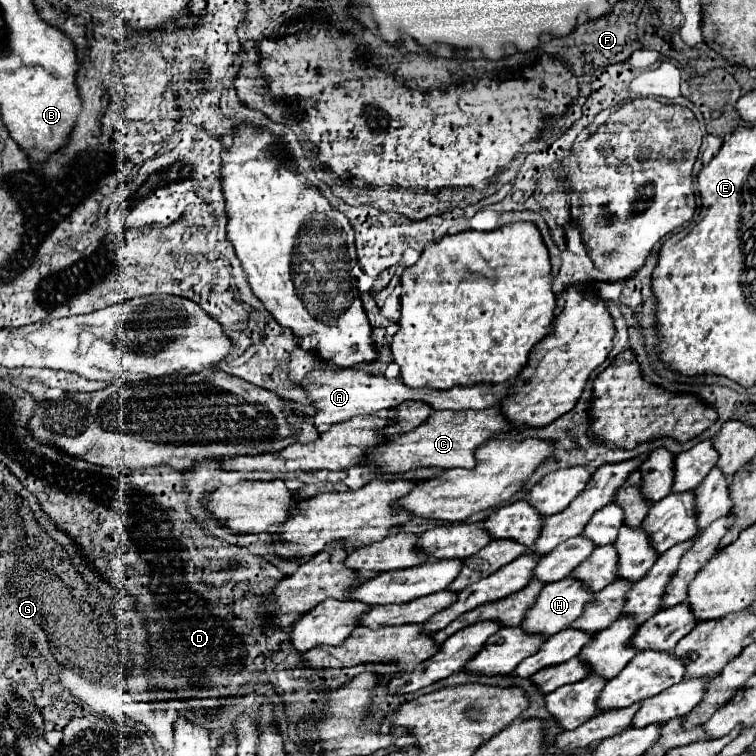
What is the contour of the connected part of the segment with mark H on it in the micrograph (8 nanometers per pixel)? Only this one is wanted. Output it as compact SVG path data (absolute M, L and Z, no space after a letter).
M566 577L562 581L554 581L554 583L548 583L540 595L538 595L538 601L534 603L534 607L530 609L530 613L526 615L526 619L522 621L522 627L530 633L542 633L542 635L554 635L566 627L570 627L586 609L586 605L590 601L594 601L594 591L580 579L574 579L574 577Z

